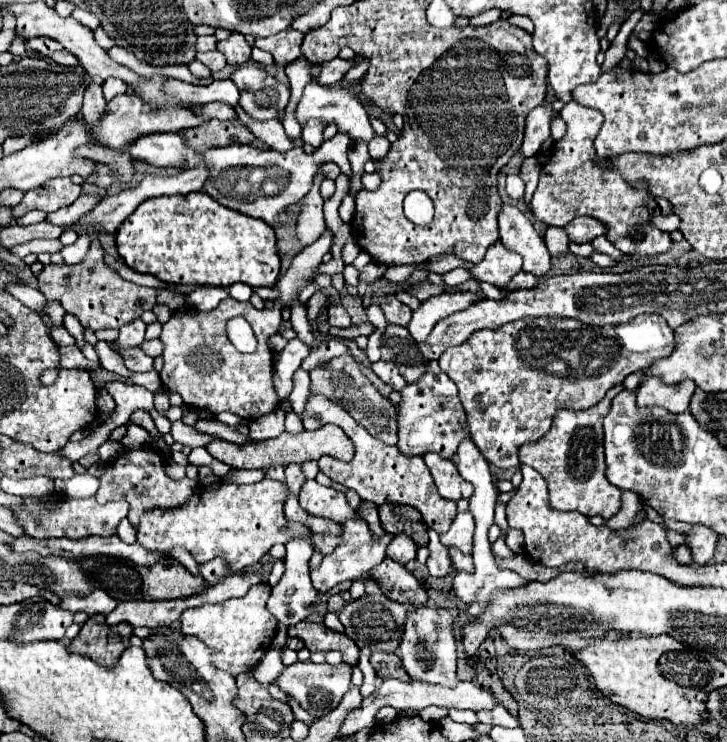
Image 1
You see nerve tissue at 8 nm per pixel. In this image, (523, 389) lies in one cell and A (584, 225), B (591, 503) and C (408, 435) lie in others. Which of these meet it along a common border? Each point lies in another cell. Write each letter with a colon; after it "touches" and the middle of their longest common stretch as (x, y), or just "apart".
A: apart
B: touches (556, 414)
C: touches (458, 395)

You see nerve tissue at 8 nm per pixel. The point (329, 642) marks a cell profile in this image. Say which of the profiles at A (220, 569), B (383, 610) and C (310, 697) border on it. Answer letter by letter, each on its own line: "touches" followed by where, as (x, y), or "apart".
A: apart
B: touches (352, 641)
C: touches (348, 664)

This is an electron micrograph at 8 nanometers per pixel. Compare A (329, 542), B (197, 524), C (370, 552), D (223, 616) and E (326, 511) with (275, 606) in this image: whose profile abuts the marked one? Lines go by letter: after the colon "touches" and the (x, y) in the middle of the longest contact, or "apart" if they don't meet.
A: touches (311, 544)
B: touches (297, 538)
C: touches (313, 583)
D: touches (269, 610)
E: apart

